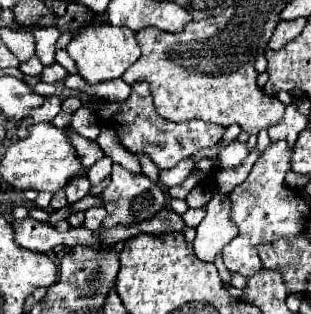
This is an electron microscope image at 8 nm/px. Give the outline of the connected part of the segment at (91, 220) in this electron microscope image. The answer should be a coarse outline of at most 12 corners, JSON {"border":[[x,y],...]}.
{"border":[[92,207],[86,211],[84,227],[96,231],[102,227],[106,209]]}

